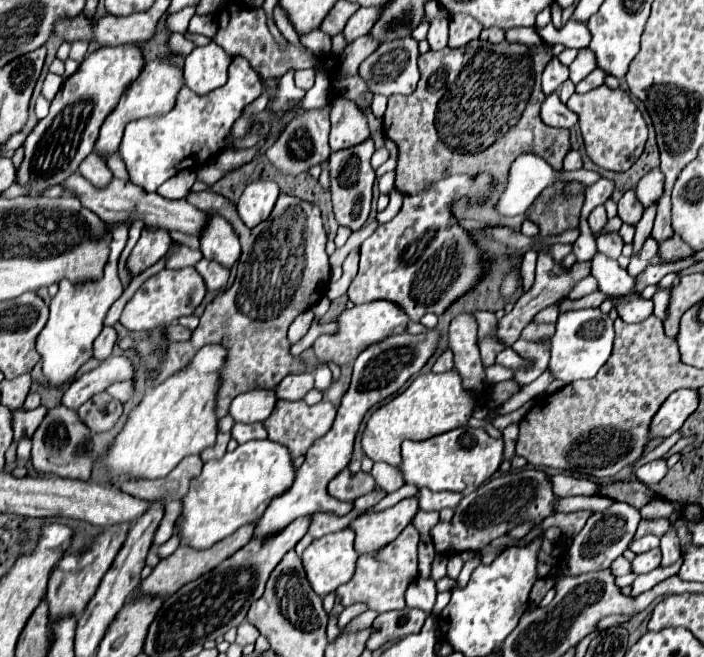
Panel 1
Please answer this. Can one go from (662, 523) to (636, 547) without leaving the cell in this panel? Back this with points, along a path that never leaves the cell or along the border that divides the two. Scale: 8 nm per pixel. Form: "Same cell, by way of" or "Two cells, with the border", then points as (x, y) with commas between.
Two cells, with the border (631, 542), (634, 542), (634, 540), (638, 540), (638, 538), (641, 538), (642, 536), (645, 536), (649, 533), (660, 538)

